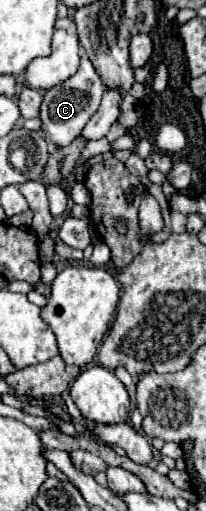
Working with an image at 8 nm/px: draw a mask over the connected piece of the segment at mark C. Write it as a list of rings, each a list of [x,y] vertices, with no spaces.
[[[81,55],[79,71],[73,77],[69,77],[67,81],[63,81],[61,85],[45,91],[43,103],[41,103],[41,117],[39,117],[41,129],[47,133],[47,137],[57,147],[67,147],[81,133],[81,129],[85,127],[89,117],[99,109],[103,93],[105,93],[105,85],[101,83],[95,67],[91,65],[91,61],[85,55]]]

